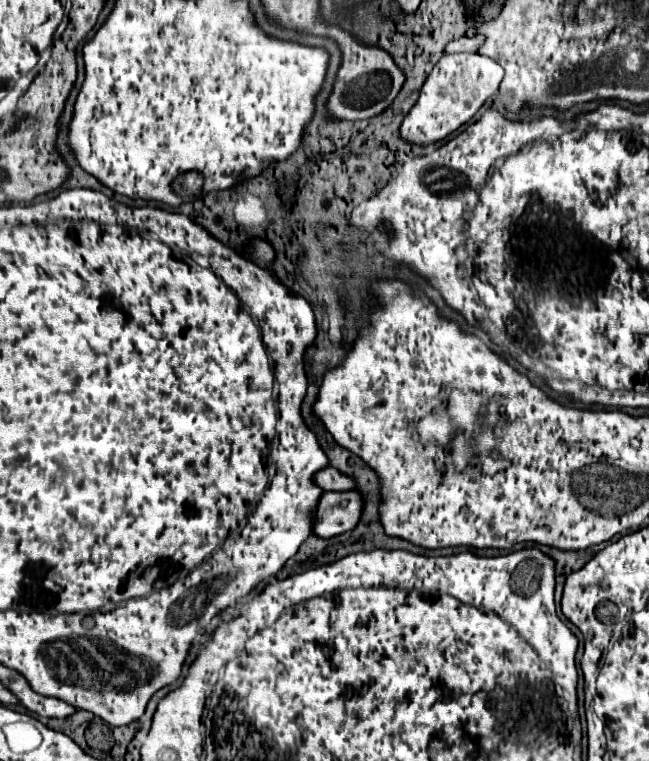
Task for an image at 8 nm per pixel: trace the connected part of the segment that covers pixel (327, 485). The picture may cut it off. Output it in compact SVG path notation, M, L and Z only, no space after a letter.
M324 468L314 476L314 482L322 488L322 490L350 490L356 486L356 480L352 480L352 476L344 476L342 472L336 472L336 468Z

